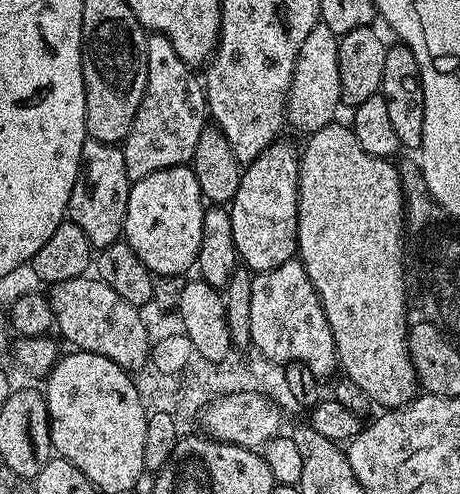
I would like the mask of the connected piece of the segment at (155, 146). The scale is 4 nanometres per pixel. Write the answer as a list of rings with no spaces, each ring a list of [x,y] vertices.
[[[155,32],[146,35],[147,42],[147,86],[143,98],[139,102],[139,110],[135,114],[135,122],[131,122],[131,130],[120,145],[123,162],[127,166],[127,178],[130,182],[147,178],[147,174],[155,174],[159,170],[180,168],[188,165],[195,154],[195,146],[199,142],[199,134],[207,127],[207,109],[205,106],[205,90],[192,67],[175,54],[175,46],[163,33]]]

